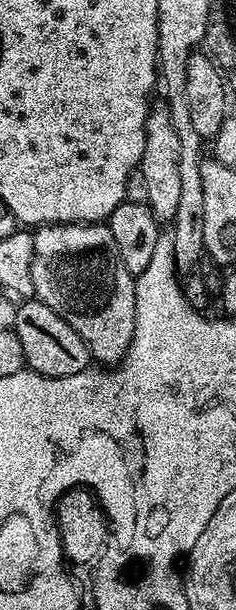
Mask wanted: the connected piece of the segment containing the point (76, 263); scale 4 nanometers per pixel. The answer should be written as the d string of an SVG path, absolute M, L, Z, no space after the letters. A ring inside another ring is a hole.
M107 223L46 224L32 232L34 258L30 278L34 278L35 299L61 316L88 344L88 355L97 365L116 366L123 360L134 338L136 317L136 277L132 276L114 246L114 234Z

